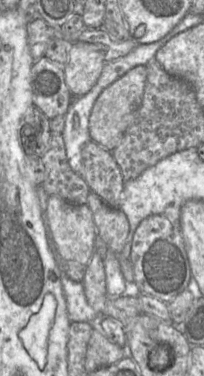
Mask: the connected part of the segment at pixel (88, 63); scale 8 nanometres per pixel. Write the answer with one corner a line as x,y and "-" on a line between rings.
74,43
70,46
63,68
66,84
74,97
81,97
92,89
105,63
102,53
93,45

